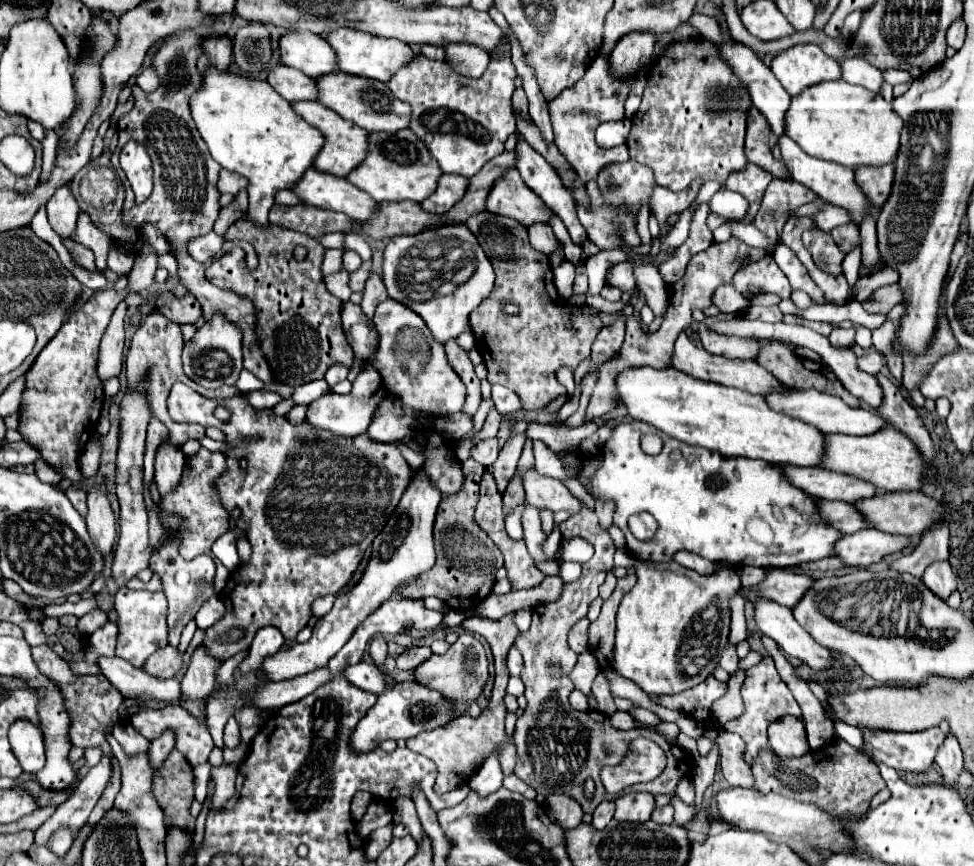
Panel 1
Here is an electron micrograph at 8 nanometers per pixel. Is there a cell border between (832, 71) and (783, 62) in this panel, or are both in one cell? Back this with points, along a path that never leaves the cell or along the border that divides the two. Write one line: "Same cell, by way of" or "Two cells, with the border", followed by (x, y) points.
Same cell, by way of (824, 75), (796, 73)

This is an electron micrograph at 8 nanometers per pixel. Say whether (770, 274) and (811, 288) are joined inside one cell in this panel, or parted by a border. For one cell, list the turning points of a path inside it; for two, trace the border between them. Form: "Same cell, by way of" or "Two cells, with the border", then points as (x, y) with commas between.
Two cells, with the border (771, 256), (790, 280), (792, 290)

